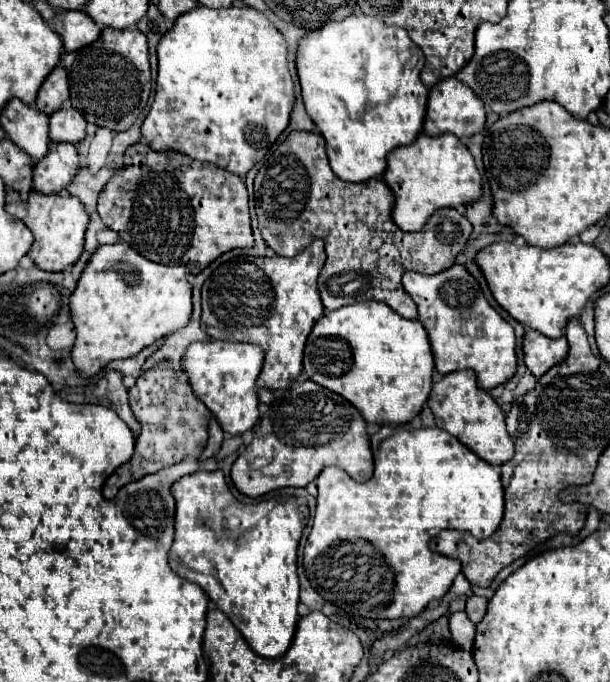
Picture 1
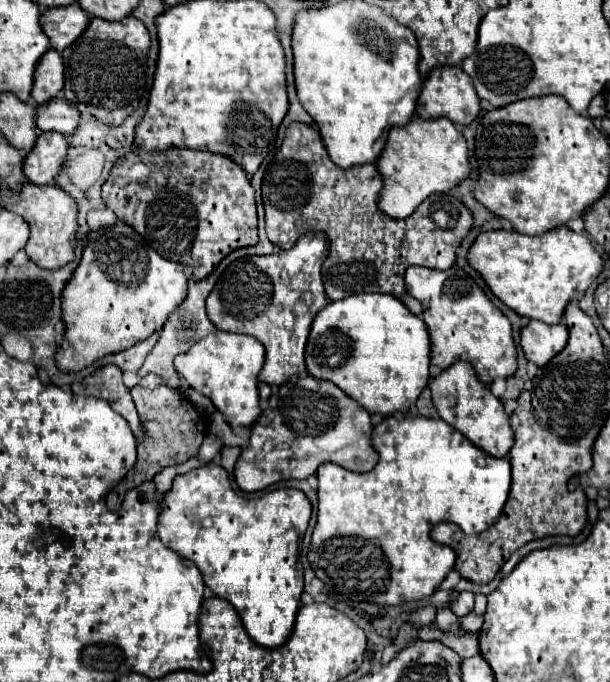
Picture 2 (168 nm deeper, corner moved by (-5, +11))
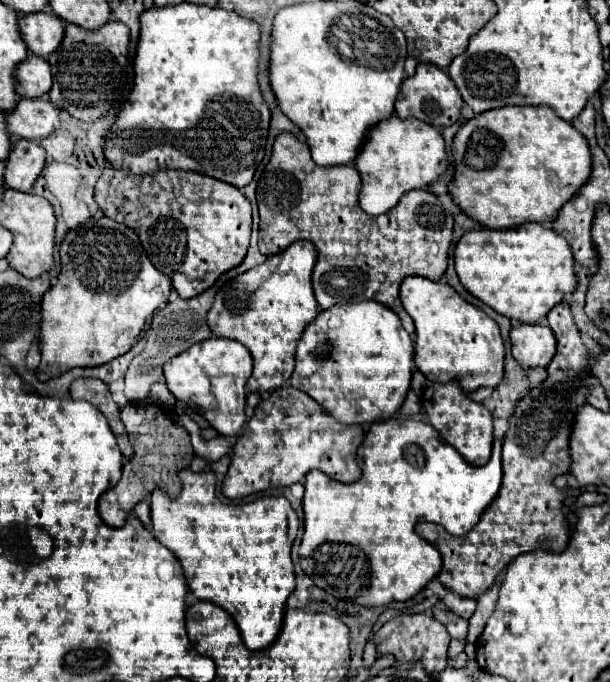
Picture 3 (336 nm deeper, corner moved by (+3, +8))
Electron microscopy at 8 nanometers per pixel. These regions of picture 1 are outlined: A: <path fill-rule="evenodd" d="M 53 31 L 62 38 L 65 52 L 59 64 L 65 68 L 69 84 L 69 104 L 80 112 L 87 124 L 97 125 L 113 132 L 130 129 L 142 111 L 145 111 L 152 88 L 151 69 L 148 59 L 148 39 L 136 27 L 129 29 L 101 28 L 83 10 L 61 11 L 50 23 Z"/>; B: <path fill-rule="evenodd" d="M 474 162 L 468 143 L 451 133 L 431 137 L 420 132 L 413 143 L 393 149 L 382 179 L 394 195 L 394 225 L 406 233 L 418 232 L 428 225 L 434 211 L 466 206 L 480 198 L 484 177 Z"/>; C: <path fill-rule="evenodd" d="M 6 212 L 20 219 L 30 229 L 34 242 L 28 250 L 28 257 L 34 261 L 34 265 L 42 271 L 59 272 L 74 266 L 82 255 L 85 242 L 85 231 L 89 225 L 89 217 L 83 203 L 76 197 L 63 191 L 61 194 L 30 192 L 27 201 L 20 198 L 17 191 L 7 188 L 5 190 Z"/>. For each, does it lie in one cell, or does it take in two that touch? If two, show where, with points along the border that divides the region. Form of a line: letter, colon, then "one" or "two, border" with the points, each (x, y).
A: two, border (102, 28), (99, 35), (93, 41), (76, 50), (65, 52)
B: one
C: one

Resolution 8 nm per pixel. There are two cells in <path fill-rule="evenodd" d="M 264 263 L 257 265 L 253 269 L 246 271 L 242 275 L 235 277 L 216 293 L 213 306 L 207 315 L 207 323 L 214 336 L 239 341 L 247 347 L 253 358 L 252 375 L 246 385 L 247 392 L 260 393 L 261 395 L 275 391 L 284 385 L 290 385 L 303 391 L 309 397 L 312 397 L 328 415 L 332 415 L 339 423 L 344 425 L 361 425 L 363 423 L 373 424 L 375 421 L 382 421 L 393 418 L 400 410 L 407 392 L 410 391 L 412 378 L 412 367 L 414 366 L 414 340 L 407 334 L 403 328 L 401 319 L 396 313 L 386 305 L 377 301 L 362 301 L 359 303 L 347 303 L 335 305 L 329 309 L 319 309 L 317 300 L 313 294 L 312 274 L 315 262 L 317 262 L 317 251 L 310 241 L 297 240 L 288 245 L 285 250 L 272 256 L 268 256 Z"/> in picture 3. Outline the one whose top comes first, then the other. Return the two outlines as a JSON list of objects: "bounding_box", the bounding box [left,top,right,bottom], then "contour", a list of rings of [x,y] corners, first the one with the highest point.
[{"bounding_box":[207,240,319,395],"contour":[[[297,240],[280,253],[268,256],[266,260],[227,282],[216,293],[213,306],[207,315],[207,323],[214,336],[239,341],[247,347],[253,358],[253,370],[247,382],[246,391],[261,395],[289,384],[296,365],[297,344],[307,325],[315,320],[319,312],[312,287],[312,274],[315,262],[317,262],[317,251],[310,241]]]},{"bounding_box":[288,301,414,425],"contour":[[[362,301],[319,309],[297,344],[295,368],[288,385],[312,397],[344,425],[373,424],[393,418],[410,391],[414,340],[386,305]]]}]

